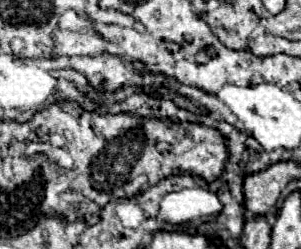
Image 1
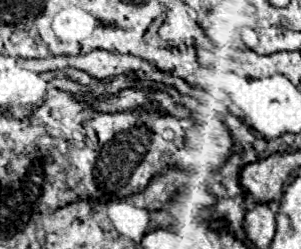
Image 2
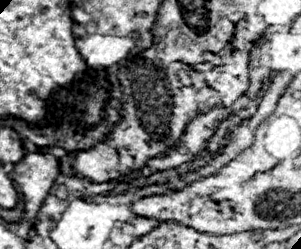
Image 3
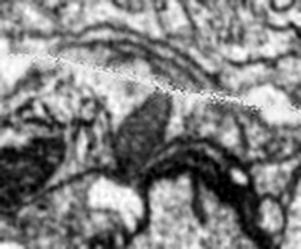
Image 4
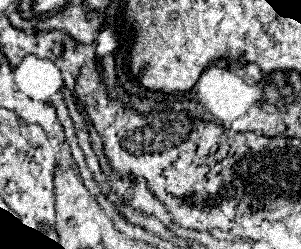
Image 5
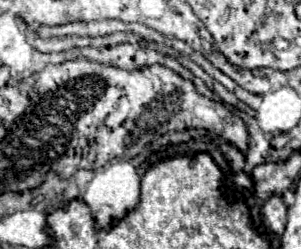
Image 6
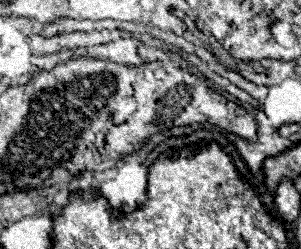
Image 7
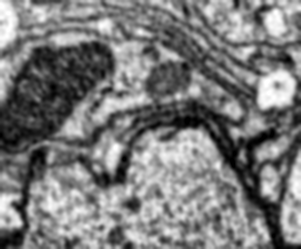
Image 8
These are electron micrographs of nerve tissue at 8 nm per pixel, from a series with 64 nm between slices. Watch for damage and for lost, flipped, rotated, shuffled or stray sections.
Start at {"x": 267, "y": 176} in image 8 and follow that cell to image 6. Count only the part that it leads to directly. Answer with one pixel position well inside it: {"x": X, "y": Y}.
{"x": 275, "y": 211}

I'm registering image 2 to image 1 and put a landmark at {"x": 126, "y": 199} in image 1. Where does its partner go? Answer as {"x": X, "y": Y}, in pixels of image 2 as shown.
{"x": 124, "y": 205}

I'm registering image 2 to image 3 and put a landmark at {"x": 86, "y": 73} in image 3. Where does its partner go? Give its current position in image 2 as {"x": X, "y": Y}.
{"x": 151, "y": 213}

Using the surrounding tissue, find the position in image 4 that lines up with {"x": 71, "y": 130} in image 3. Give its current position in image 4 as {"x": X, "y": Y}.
{"x": 213, "y": 183}

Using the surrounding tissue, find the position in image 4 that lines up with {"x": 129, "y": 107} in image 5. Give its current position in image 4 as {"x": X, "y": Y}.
{"x": 185, "y": 130}

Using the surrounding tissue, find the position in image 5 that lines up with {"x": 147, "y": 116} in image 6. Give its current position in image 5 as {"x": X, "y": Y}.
{"x": 149, "y": 146}

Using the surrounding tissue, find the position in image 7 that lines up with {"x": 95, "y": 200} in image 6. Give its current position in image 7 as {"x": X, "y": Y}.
{"x": 105, "y": 206}

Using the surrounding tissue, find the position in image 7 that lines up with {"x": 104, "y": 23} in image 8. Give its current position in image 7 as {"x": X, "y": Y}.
{"x": 115, "y": 42}

